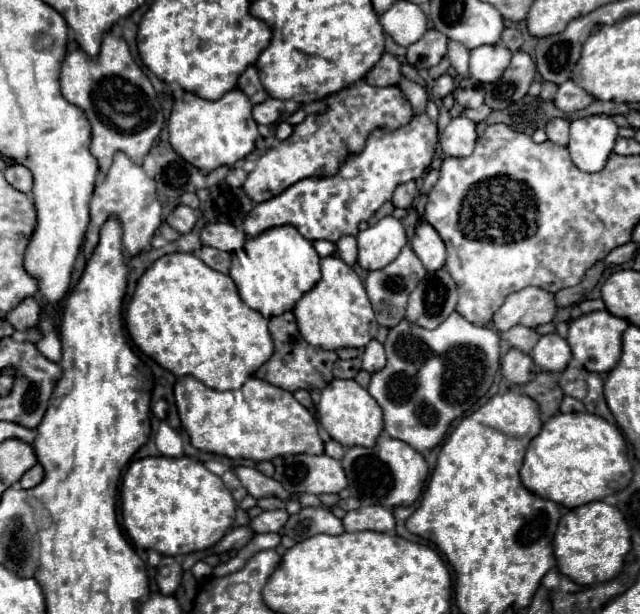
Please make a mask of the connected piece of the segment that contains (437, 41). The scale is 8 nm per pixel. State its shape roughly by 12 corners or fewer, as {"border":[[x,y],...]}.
{"border":[[438,30],[408,46],[414,68],[432,68],[444,54],[448,38]]}

